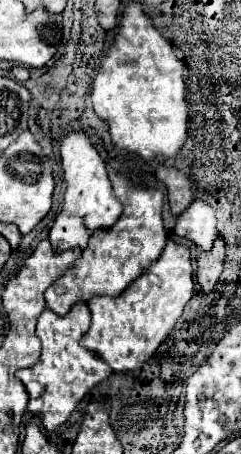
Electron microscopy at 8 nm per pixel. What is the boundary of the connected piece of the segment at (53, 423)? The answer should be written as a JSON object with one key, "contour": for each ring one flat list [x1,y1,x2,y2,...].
{"contour":[[76,305,64,317,52,315,52,311,46,309,36,325,36,335,42,341,40,361,32,367,20,369,16,375,20,381,24,381,24,387,30,395,28,411,38,415,48,431,56,431,60,425,64,425,76,405,90,393,90,389,94,389,112,375,112,369,104,365,104,361,96,359,92,351,80,347,80,339,90,327,90,317,92,315,88,305]]}

